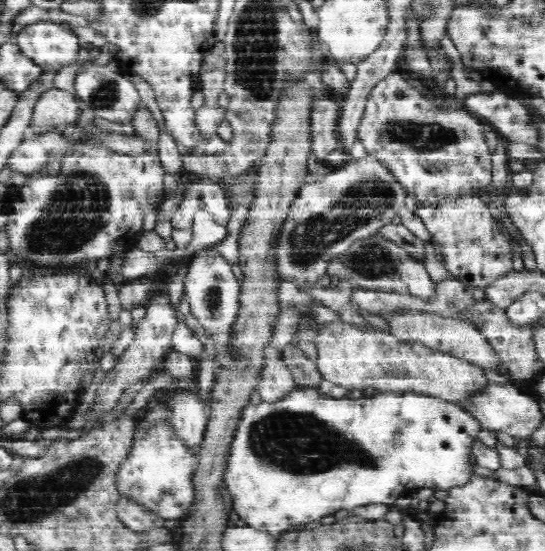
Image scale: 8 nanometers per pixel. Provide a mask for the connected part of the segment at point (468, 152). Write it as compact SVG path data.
M402 72L386 75L366 98L365 110L357 133L358 139L366 146L368 154L390 169L390 173L406 188L408 195L414 195L418 204L436 204L448 196L478 196L476 192L491 184L493 179L491 153L484 139L483 123L474 118L466 109L442 109L412 87Z

